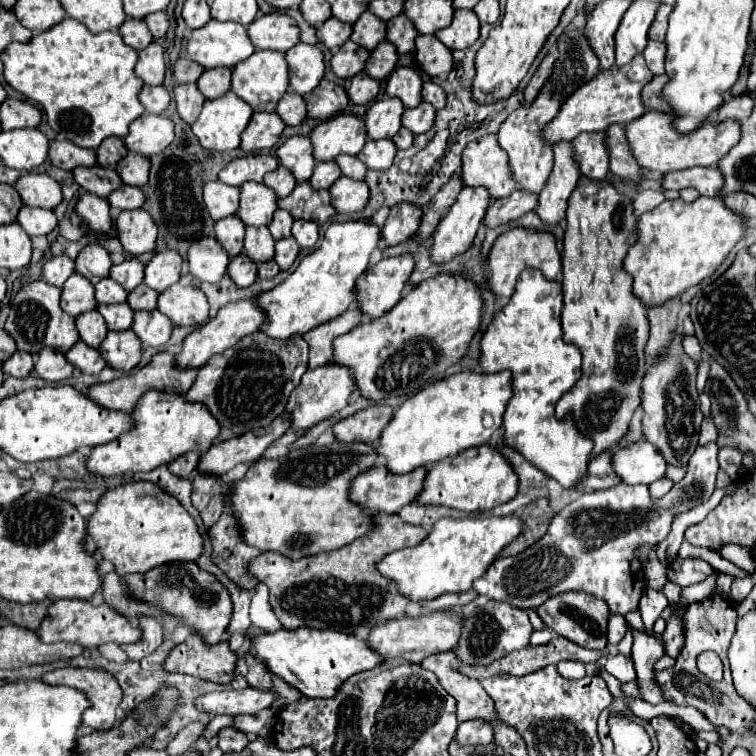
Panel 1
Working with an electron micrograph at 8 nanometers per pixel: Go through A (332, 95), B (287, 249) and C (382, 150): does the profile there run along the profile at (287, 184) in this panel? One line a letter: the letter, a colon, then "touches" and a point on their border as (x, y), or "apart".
A: apart
B: apart
C: apart

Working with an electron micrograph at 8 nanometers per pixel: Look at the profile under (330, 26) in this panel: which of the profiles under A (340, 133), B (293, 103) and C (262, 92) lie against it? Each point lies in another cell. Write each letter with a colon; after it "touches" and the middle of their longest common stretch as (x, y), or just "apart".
A: apart
B: apart
C: apart

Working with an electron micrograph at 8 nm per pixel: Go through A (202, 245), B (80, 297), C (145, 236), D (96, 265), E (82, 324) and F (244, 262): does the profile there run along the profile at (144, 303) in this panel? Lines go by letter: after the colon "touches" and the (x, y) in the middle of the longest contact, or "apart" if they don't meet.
A: apart
B: apart
C: apart
D: apart
E: apart
F: apart

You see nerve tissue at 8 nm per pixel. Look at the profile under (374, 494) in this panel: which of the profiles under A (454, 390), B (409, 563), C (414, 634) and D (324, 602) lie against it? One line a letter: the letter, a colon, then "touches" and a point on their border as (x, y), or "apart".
A: touches (401, 473)
B: apart
C: apart
D: touches (385, 512)

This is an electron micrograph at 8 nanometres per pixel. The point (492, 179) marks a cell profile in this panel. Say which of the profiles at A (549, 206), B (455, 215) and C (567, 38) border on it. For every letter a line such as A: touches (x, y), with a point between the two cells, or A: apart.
A: apart
B: touches (481, 185)
C: touches (508, 160)

